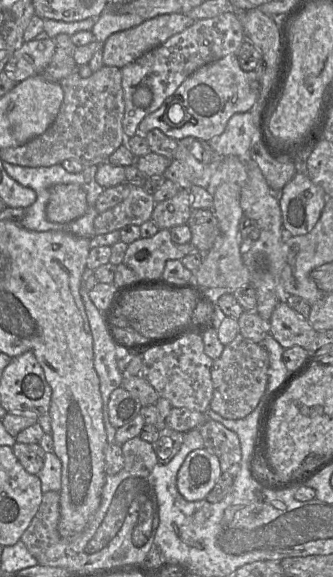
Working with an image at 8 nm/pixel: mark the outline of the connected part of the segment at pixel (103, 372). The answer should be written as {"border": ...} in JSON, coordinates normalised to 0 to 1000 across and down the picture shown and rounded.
{"border":[[[258,464],[246,475],[240,511],[246,515],[279,584],[282,636],[300,659],[309,697],[309,730],[324,769],[348,768],[351,744],[330,733],[324,697],[336,679],[363,669],[366,645],[378,636],[378,612],[342,598],[309,555],[309,544],[273,522],[255,499],[261,482],[279,473]]]}

